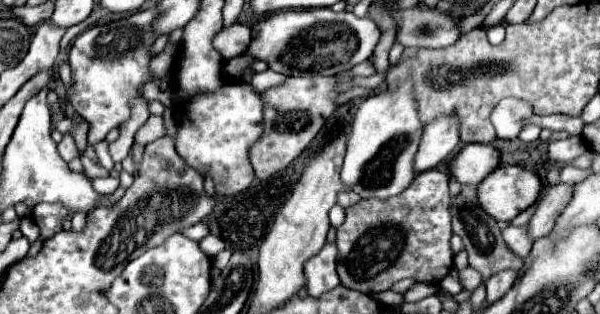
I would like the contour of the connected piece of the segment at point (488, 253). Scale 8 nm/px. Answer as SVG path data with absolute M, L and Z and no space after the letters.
M475 186L461 188L461 194L453 198L451 214L453 214L453 232L463 238L463 246L469 254L469 264L483 274L483 280L489 278L489 274L495 274L505 268L511 268L517 272L523 270L525 260L507 248L507 244L503 242L501 230L497 228L497 222L491 216L483 214L483 210L479 210L479 204L475 202Z

